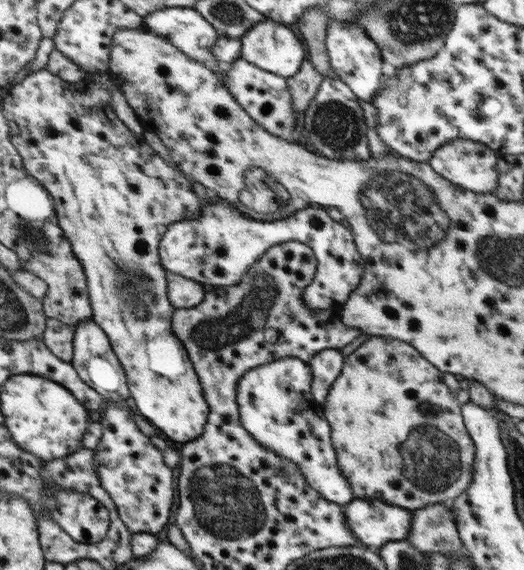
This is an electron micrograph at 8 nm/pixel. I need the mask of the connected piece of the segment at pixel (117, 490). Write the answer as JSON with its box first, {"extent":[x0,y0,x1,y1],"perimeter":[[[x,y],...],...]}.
{"extent":[95,400,174,537],"perimeter":[[[120,400],[107,401],[104,416],[99,421],[104,425],[102,444],[95,449],[98,473],[102,485],[119,505],[121,517],[131,533],[150,533],[158,537],[170,521],[174,505],[174,471],[164,465],[162,453],[140,433],[134,413]]]}

